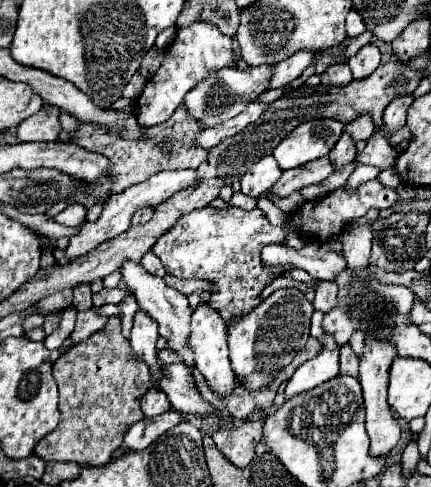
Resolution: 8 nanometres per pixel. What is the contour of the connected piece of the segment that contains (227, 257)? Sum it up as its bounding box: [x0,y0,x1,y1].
[152,207,286,321]

